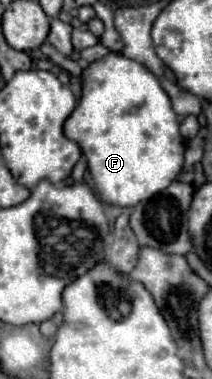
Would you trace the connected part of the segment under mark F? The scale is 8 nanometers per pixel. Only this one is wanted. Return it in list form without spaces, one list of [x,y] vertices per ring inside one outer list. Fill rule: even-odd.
[[[109,53],[101,61],[91,63],[89,69],[81,73],[81,81],[83,95],[71,117],[65,121],[63,131],[69,139],[79,143],[83,155],[87,157],[87,165],[101,199],[117,207],[133,207],[139,201],[151,199],[167,189],[167,185],[183,169],[185,141],[179,133],[179,121],[171,107],[171,99],[159,85],[159,79],[137,61],[131,61],[119,53]]]

